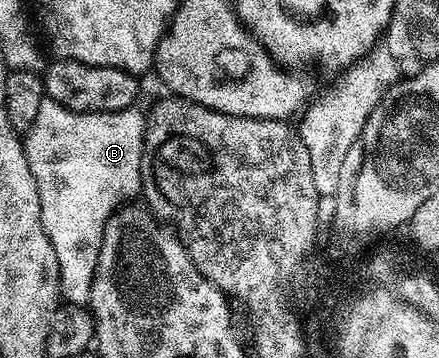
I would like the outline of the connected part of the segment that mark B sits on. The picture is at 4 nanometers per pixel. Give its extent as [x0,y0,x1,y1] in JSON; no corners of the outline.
[23,99,146,305]

